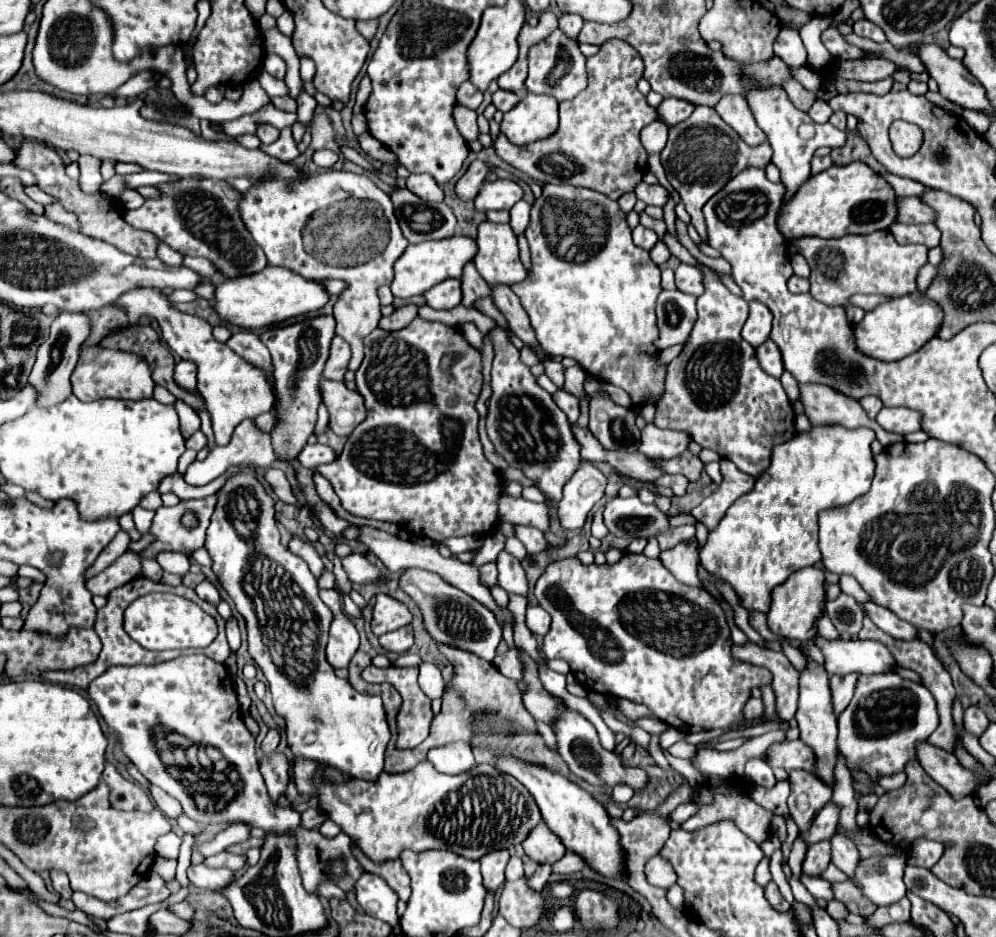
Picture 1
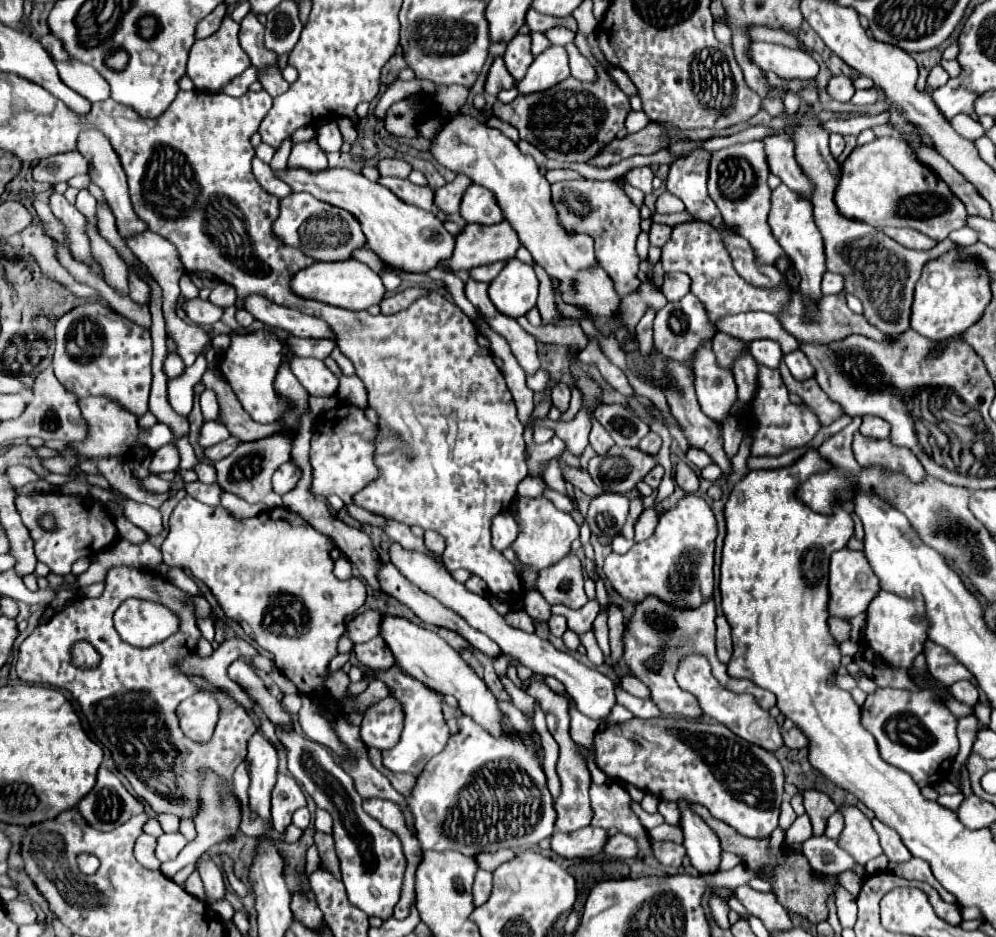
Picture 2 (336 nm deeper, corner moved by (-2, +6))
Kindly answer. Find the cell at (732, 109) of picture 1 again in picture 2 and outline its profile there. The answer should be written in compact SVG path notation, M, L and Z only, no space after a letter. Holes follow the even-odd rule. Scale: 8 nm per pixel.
M788 134L766 136L762 142L770 172L776 174L788 188L810 198L810 182L806 182L806 176L794 160L794 144L790 142Z

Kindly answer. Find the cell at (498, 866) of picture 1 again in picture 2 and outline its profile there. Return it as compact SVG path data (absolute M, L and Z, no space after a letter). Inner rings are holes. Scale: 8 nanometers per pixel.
M478 870L476 872L476 882L474 882L474 904L480 906L490 898L492 892L492 872Z

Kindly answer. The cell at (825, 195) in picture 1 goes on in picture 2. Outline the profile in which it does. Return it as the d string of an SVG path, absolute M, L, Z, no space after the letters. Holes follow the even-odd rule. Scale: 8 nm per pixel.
M876 138L870 144L856 146L840 166L842 174L836 184L834 204L844 218L870 224L874 228L914 228L938 242L948 238L952 230L964 226L966 208L948 186L914 158L914 152L902 138Z

